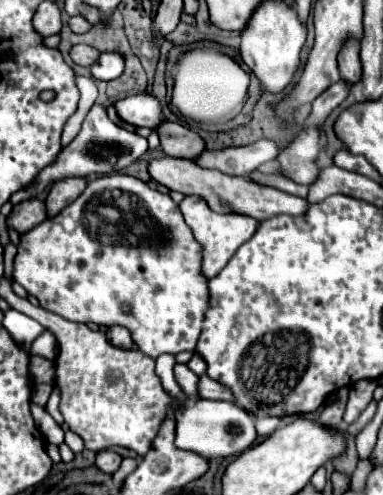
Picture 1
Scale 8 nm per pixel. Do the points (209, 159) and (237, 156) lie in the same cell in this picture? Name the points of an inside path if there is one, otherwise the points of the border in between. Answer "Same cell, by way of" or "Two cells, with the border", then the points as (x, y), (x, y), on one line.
Same cell, by way of (223, 157)

